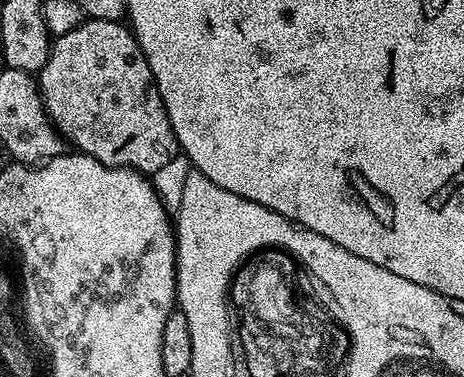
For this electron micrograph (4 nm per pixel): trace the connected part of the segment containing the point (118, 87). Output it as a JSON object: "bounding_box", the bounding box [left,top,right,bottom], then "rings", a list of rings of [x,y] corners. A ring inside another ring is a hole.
{"bounding_box":[39,18,179,177],"rings":[[[86,18],[85,22],[71,29],[71,33],[63,33],[63,37],[53,39],[47,65],[43,65],[39,79],[39,94],[45,114],[58,132],[77,146],[74,148],[80,154],[95,157],[95,161],[108,167],[130,167],[152,177],[179,153],[177,138],[171,129],[163,97],[159,97],[151,65],[147,65],[143,49],[124,22]]]}

